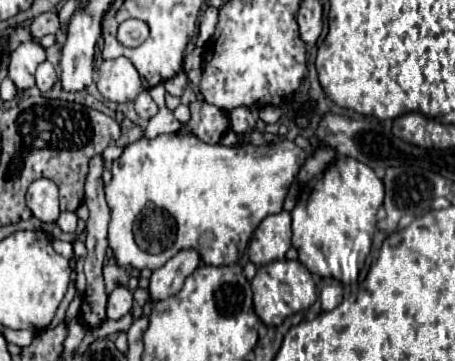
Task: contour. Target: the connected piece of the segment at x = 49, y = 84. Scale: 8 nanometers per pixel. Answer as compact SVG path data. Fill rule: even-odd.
M50 61L40 63L40 65L38 65L38 71L36 71L36 87L38 87L42 93L46 93L46 91L50 91L50 89L54 87L56 81L58 81L58 75L56 75L52 63L50 63Z

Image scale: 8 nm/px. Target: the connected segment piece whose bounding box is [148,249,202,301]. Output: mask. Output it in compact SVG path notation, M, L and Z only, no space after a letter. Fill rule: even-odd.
M182 249L178 251L166 265L156 269L150 277L150 299L160 301L180 291L184 279L194 273L194 269L200 265L200 257L196 249Z

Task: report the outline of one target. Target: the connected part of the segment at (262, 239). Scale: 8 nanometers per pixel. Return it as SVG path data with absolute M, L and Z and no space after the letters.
M274 213L262 219L262 225L254 231L254 237L248 245L248 257L252 263L266 265L270 261L284 259L286 251L290 249L290 213Z

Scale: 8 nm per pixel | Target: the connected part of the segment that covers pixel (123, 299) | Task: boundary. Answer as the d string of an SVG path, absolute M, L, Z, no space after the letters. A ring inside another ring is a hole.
M116 287L110 295L108 295L108 319L120 319L126 313L132 311L132 291L128 287Z

